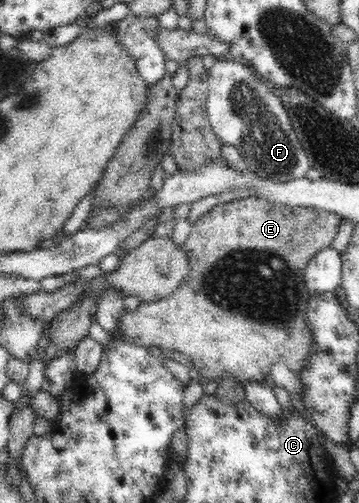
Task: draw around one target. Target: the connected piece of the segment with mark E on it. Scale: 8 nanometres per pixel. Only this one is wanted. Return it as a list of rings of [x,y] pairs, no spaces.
[[[256,196],[214,205],[193,223],[182,245],[189,261],[186,277],[168,297],[141,301],[134,311],[124,309],[119,317],[120,338],[145,348],[156,346],[164,352],[172,349],[188,355],[205,381],[232,374],[241,383],[260,381],[266,385],[266,376],[278,361],[300,377],[309,355],[314,354],[313,337],[306,325],[306,308],[312,295],[305,284],[305,267],[332,243],[341,219],[320,208],[273,204]]]

